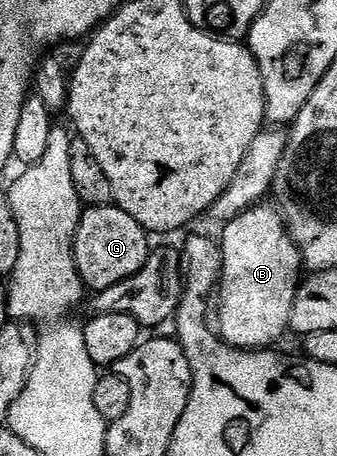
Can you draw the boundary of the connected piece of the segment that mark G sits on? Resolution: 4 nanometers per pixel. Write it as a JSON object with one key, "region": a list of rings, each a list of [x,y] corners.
{"region":[[[117,205],[86,207],[74,238],[74,260],[83,288],[90,290],[91,287],[91,292],[97,293],[133,277],[146,264],[151,253],[150,239],[140,221],[136,221],[136,217],[128,217],[128,213]]]}

